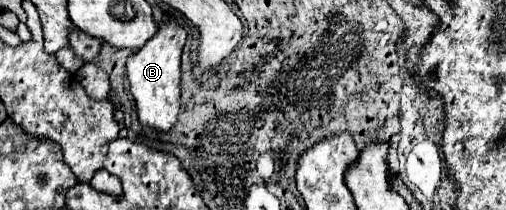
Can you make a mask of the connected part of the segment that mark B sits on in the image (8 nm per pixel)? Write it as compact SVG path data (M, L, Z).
M173 21L159 23L159 31L127 59L127 77L131 83L131 93L137 101L137 113L143 125L155 127L159 131L169 131L177 121L179 99L181 99L181 51L185 45L185 29Z

